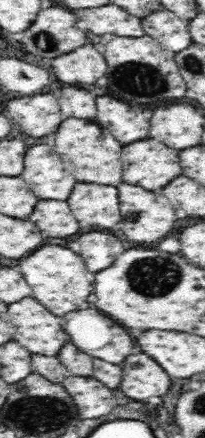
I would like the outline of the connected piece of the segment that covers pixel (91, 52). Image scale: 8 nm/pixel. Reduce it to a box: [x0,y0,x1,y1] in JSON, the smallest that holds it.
[52,44,106,84]

